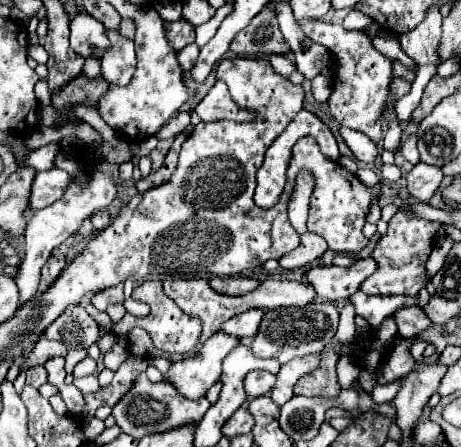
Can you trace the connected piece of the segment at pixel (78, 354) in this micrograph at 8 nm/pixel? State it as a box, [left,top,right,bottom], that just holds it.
[65,349,88,374]

